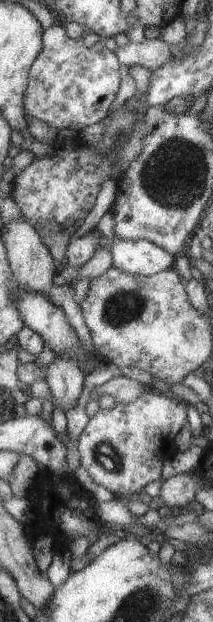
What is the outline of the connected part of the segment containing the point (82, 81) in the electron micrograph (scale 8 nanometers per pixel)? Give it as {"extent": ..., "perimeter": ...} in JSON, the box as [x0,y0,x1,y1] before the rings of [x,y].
{"extent":[23,25,122,132],"perimeter":[[[53,25],[45,30],[42,36],[42,51],[30,68],[26,93],[24,94],[23,108],[27,119],[32,117],[45,122],[57,131],[73,129],[80,132],[82,129],[101,122],[106,118],[110,106],[120,89],[120,72],[122,65],[114,51],[108,50],[103,40],[98,38],[81,38],[73,40],[62,26]]]}

